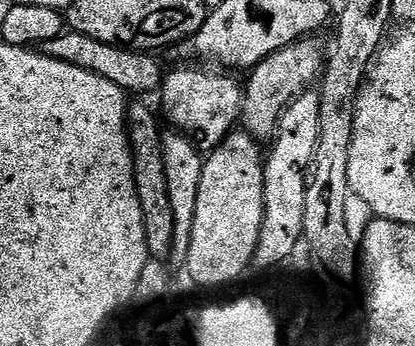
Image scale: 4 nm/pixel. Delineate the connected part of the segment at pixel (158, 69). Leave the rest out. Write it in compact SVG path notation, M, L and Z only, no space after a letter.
M64 31L57 39L49 39L49 43L41 46L48 57L73 63L73 67L81 67L81 71L93 71L93 75L101 75L101 79L109 79L109 83L117 83L128 94L151 93L160 88L165 76L165 68L158 61L158 56L147 51L124 49L122 45L101 43L97 39L89 39L89 35Z

